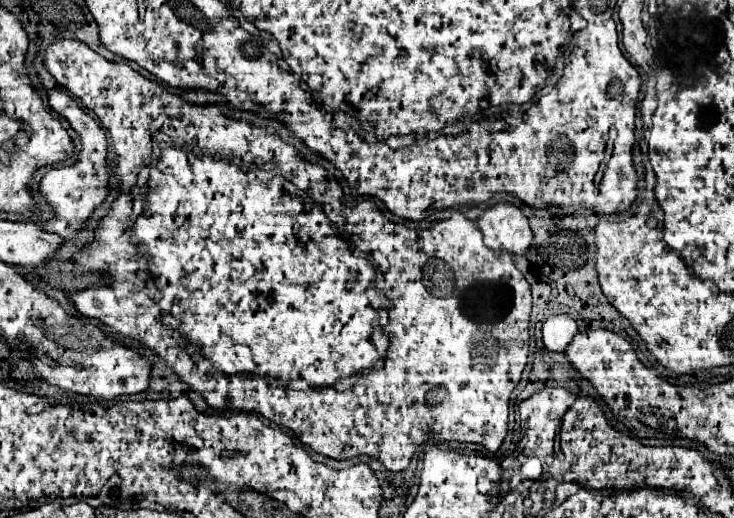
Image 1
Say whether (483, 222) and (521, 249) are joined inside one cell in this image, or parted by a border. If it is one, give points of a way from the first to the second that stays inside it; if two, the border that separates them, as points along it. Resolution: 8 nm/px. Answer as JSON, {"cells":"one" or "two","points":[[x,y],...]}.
{"cells":"one","points":[[488,216]]}

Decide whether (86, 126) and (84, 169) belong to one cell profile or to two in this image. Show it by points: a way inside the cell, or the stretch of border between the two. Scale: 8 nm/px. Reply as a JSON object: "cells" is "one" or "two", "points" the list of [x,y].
{"cells":"one","points":[[88,148]]}

